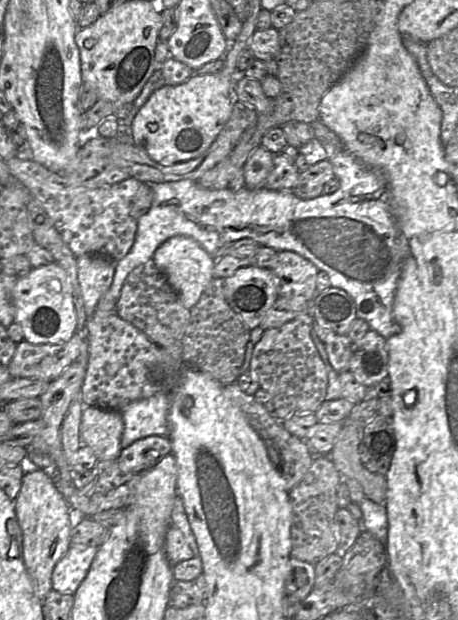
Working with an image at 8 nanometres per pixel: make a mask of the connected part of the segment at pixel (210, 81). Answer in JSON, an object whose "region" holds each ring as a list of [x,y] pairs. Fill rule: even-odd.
{"region":[[[225,62],[224,69],[217,74],[194,72],[185,82],[165,84],[152,93],[131,120],[132,142],[162,165],[195,159],[215,141],[229,120],[236,100]]]}

